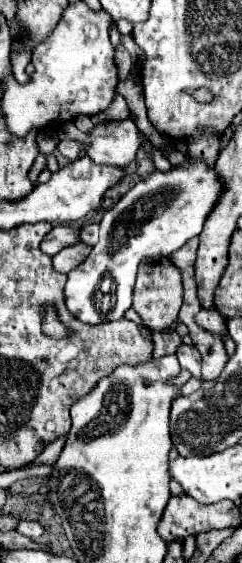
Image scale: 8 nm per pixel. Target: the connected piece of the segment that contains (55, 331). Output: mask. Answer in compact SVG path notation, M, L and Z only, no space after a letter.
M43 306L43 334L47 334L49 338L67 338L67 336L73 336L73 332L69 328L65 328L65 324L59 320L59 316L55 314L55 308L53 306Z

